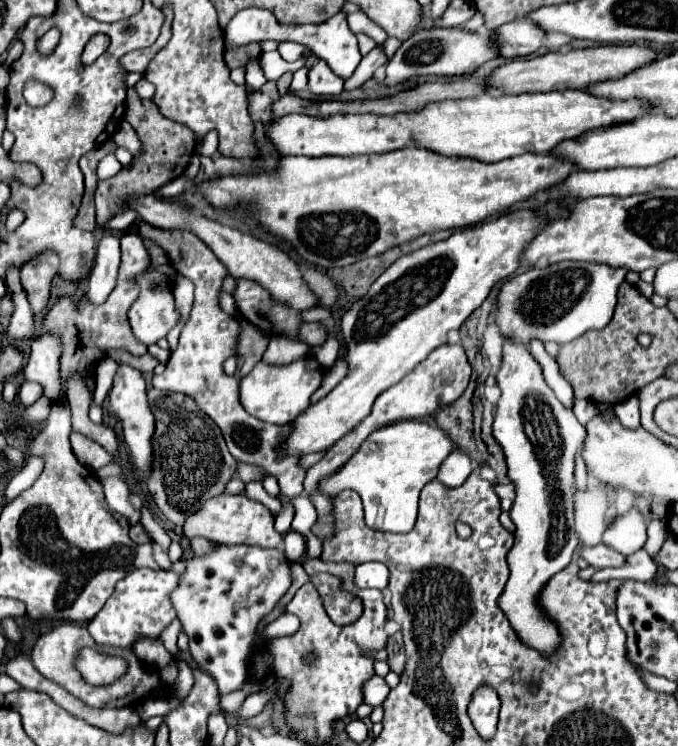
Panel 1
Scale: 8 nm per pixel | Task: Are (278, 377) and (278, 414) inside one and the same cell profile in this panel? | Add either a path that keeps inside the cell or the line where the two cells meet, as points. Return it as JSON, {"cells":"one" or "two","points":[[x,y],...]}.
{"cells":"one","points":[[282,397]]}

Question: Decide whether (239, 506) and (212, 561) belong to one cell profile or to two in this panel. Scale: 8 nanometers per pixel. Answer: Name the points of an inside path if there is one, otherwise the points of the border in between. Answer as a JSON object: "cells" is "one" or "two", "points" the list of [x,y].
{"cells":"two","points":[[212,543],[226,545],[246,544],[249,546],[261,546],[261,548],[268,549],[278,548],[281,546]]}

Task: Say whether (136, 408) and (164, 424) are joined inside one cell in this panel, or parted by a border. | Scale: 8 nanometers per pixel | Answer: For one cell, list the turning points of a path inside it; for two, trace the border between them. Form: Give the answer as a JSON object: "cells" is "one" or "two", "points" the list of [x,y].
{"cells":"two","points":[[145,478],[148,477],[149,470],[151,469],[153,459],[152,437],[155,431],[155,419],[148,405],[147,394]]}

